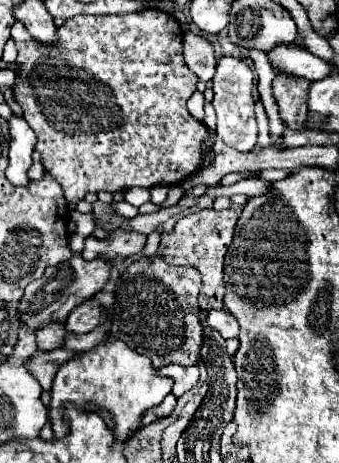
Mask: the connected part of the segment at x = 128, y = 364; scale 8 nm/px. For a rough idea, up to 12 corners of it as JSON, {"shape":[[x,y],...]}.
{"shape":[[105,339],[59,367],[49,403],[67,435],[63,403],[107,409],[125,441],[171,393],[149,357]]}

